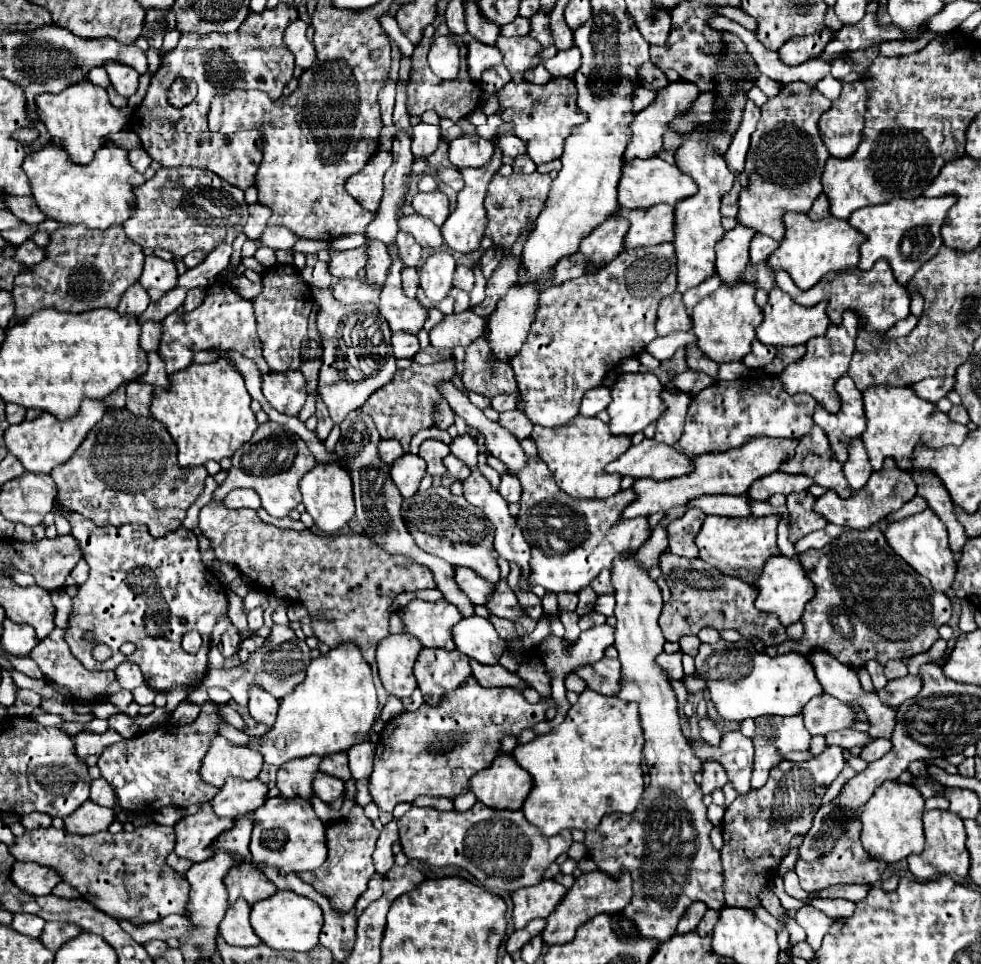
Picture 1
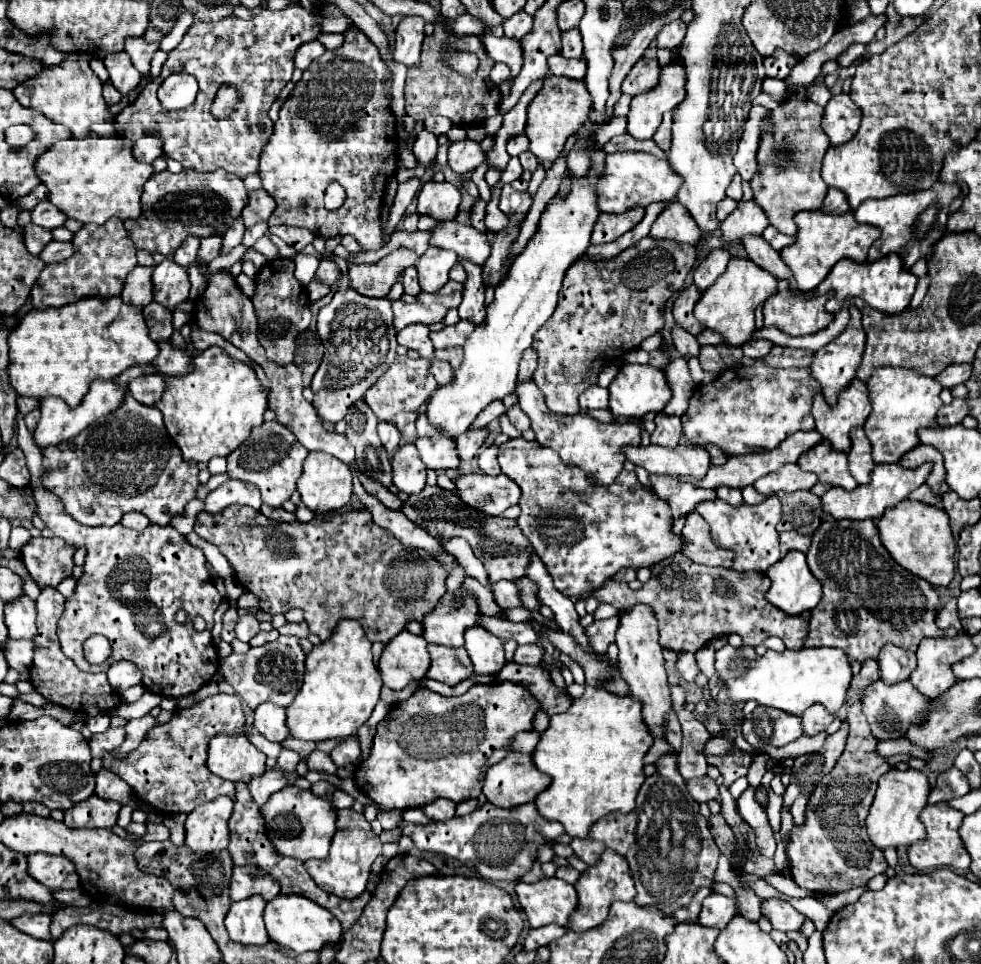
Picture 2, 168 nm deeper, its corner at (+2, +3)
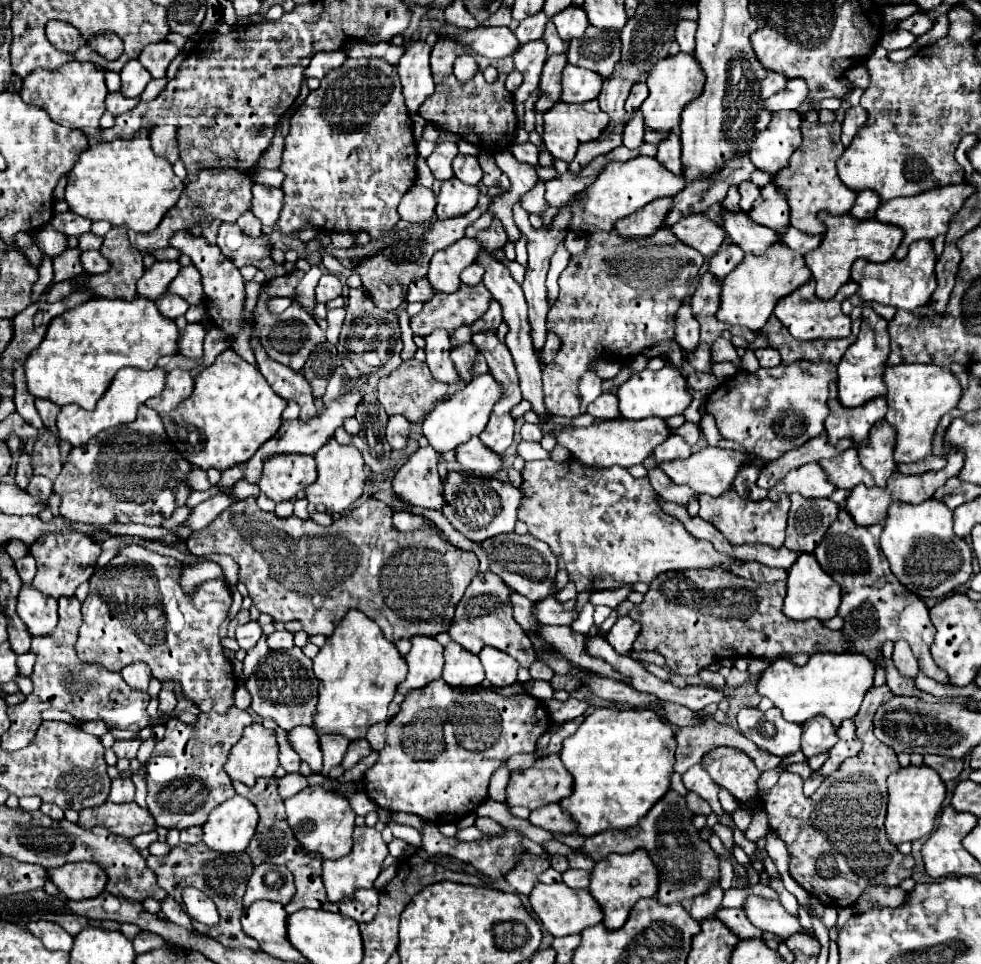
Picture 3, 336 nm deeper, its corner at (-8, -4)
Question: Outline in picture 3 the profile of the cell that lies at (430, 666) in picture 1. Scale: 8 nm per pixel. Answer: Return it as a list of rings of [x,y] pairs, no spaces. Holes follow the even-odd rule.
[[[451,641],[445,647],[443,679],[453,687],[473,689],[485,681],[485,671],[477,655],[467,653],[459,643]]]

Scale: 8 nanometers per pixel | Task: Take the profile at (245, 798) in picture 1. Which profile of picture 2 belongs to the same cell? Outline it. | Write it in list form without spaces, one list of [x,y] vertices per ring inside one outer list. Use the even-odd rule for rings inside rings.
[[[277,768],[265,770],[265,774],[251,778],[249,784],[247,784],[247,788],[249,788],[249,792],[251,792],[251,796],[253,796],[253,800],[255,800],[255,804],[259,808],[269,800],[269,796],[273,792],[277,792],[277,790],[281,790],[285,786],[287,786],[285,774],[281,770],[277,770]]]

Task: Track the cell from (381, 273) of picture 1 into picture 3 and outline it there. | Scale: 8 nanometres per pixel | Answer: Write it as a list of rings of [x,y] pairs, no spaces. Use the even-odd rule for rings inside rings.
[[[347,59],[339,69],[321,79],[321,87],[311,91],[291,117],[289,135],[281,171],[285,173],[283,193],[285,205],[277,227],[285,235],[297,233],[305,223],[333,231],[359,233],[365,231],[373,241],[387,235],[399,221],[397,205],[417,179],[417,147],[411,131],[411,117],[403,105],[399,75],[395,67],[383,59]]]

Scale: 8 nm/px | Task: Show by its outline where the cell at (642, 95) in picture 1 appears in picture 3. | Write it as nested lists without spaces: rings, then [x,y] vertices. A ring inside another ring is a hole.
[[[637,111],[633,115],[633,119],[625,125],[625,133],[623,133],[623,145],[627,149],[637,149],[643,145],[643,133],[645,133],[645,123],[643,123],[643,115]]]

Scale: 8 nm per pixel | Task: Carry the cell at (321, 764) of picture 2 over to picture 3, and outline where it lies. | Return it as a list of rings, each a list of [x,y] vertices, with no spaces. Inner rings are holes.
[[[321,735],[319,737],[321,741],[321,751],[323,751],[323,765],[325,765],[325,773],[337,765],[341,765],[341,759],[343,759],[343,753],[347,751],[349,747],[349,739],[343,737],[343,735]]]

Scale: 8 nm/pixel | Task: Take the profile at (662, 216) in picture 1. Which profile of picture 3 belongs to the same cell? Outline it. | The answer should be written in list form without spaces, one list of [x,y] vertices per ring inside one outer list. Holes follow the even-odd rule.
[[[691,215],[679,219],[671,231],[689,247],[697,249],[705,257],[713,257],[725,239],[725,231],[705,215]]]

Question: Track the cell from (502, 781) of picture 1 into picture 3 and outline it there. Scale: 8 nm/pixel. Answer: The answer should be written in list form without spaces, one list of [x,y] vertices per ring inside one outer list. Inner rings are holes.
[[[559,753],[537,759],[533,767],[513,773],[507,785],[507,805],[537,809],[559,803],[573,793],[573,777],[559,759]]]

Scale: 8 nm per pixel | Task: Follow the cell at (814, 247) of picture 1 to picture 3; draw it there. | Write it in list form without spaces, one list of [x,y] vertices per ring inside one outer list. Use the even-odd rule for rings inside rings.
[[[823,213],[823,221],[827,225],[823,245],[819,245],[819,249],[813,249],[811,253],[805,255],[805,263],[817,281],[817,297],[819,299],[833,299],[835,297],[839,287],[851,279],[851,265],[855,259],[863,257],[873,263],[885,263],[885,261],[893,259],[901,239],[903,239],[903,229],[889,225],[889,223],[881,223],[877,219],[861,221],[851,215]]]

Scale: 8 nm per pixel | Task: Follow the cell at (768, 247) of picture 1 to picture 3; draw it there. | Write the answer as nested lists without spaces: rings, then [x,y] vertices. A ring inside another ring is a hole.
[[[789,227],[787,233],[781,237],[781,241],[787,247],[791,247],[793,251],[799,251],[803,255],[817,249],[821,245],[821,239],[823,239],[823,235],[807,235],[807,233],[803,233],[803,231],[795,229],[795,227]]]

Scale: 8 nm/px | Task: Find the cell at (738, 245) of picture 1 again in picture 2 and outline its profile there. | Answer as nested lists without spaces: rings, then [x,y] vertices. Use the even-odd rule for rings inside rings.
[[[755,202],[739,204],[735,212],[729,214],[725,222],[721,222],[719,230],[727,244],[741,244],[745,236],[761,236],[761,232],[769,226],[765,212]]]

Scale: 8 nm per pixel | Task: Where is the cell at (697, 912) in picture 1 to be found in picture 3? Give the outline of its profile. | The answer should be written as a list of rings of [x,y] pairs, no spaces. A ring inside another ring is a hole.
[[[715,883],[715,887],[711,887],[707,893],[695,897],[695,901],[693,901],[691,909],[689,909],[691,917],[697,919],[697,921],[709,919],[709,915],[713,915],[719,909],[721,899],[723,899],[723,893],[725,891],[719,887],[719,883]]]

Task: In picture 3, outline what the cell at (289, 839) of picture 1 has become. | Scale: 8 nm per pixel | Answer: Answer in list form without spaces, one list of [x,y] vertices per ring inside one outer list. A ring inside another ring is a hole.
[[[309,785],[285,801],[287,819],[295,837],[309,853],[319,853],[323,859],[339,859],[351,851],[355,811],[345,795],[329,791],[321,785]]]

